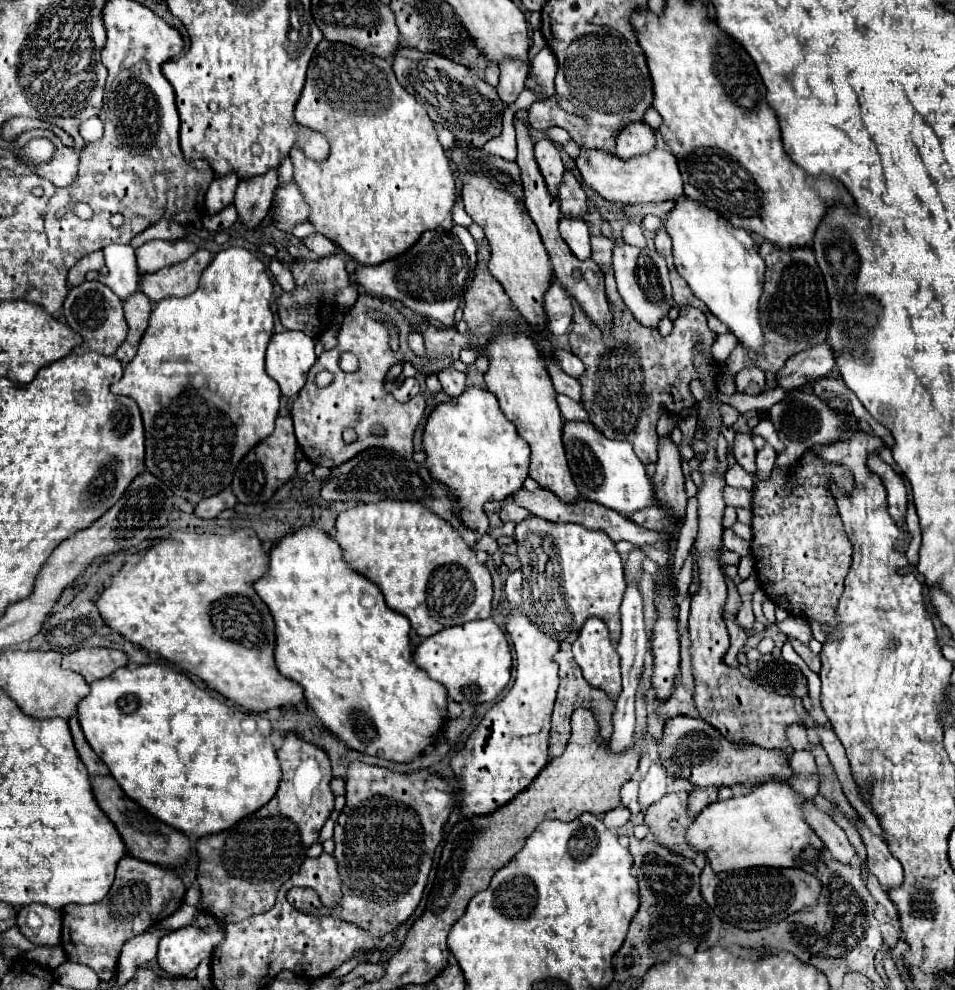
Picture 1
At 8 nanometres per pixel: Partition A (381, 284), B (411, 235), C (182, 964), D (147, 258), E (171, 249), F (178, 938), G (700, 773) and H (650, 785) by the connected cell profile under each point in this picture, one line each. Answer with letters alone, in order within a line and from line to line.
A
B
C F
D E
G
H

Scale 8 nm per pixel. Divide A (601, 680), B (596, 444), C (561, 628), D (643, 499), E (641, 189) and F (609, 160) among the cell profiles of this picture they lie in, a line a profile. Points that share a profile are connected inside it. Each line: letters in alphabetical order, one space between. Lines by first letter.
A
B D
C
E F

